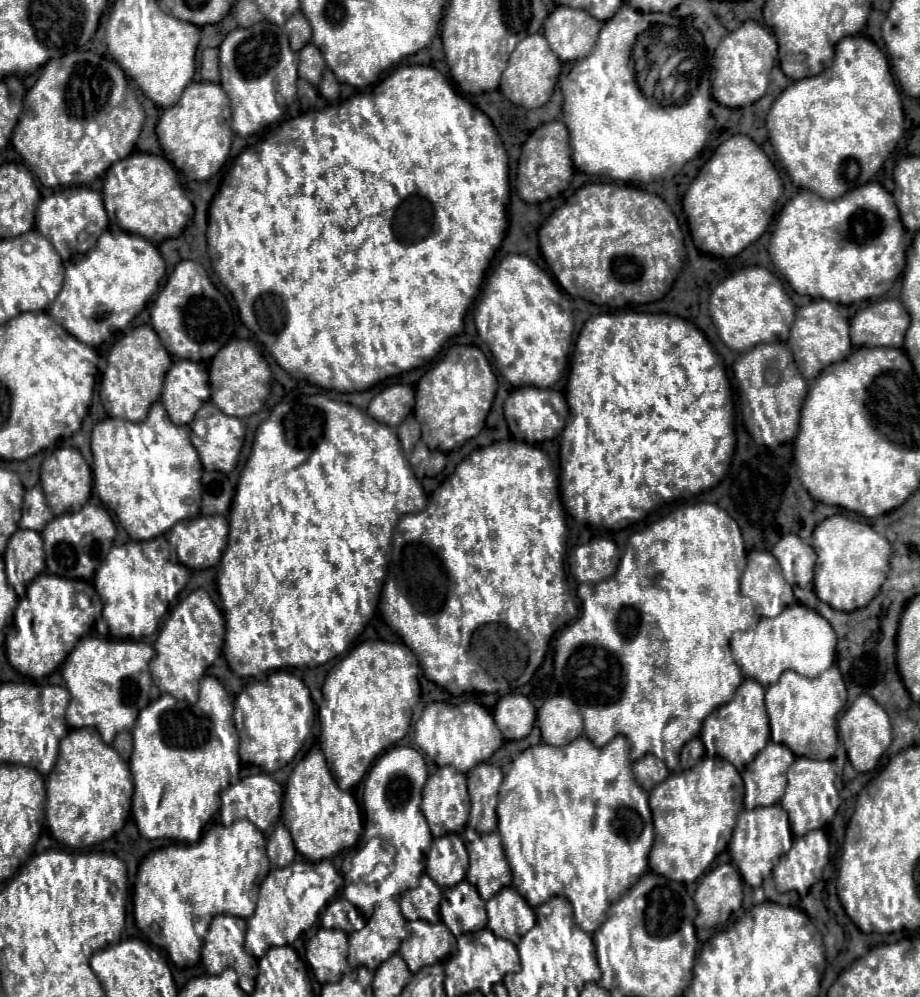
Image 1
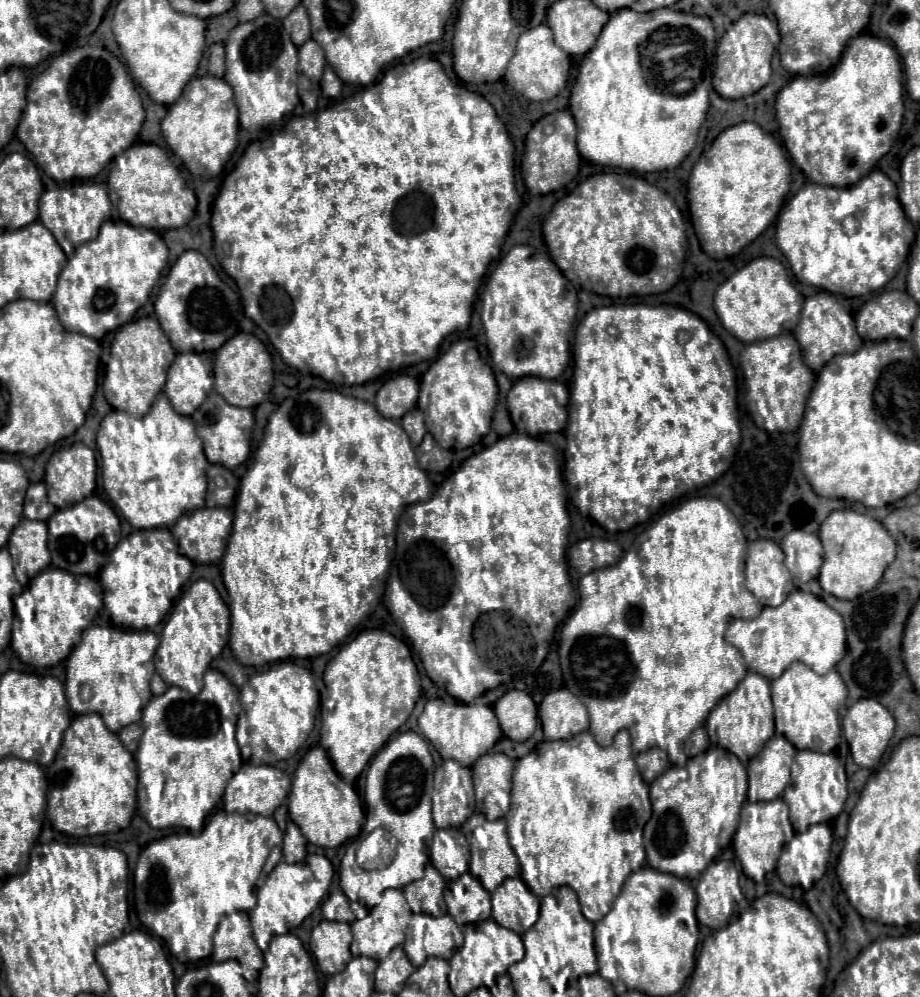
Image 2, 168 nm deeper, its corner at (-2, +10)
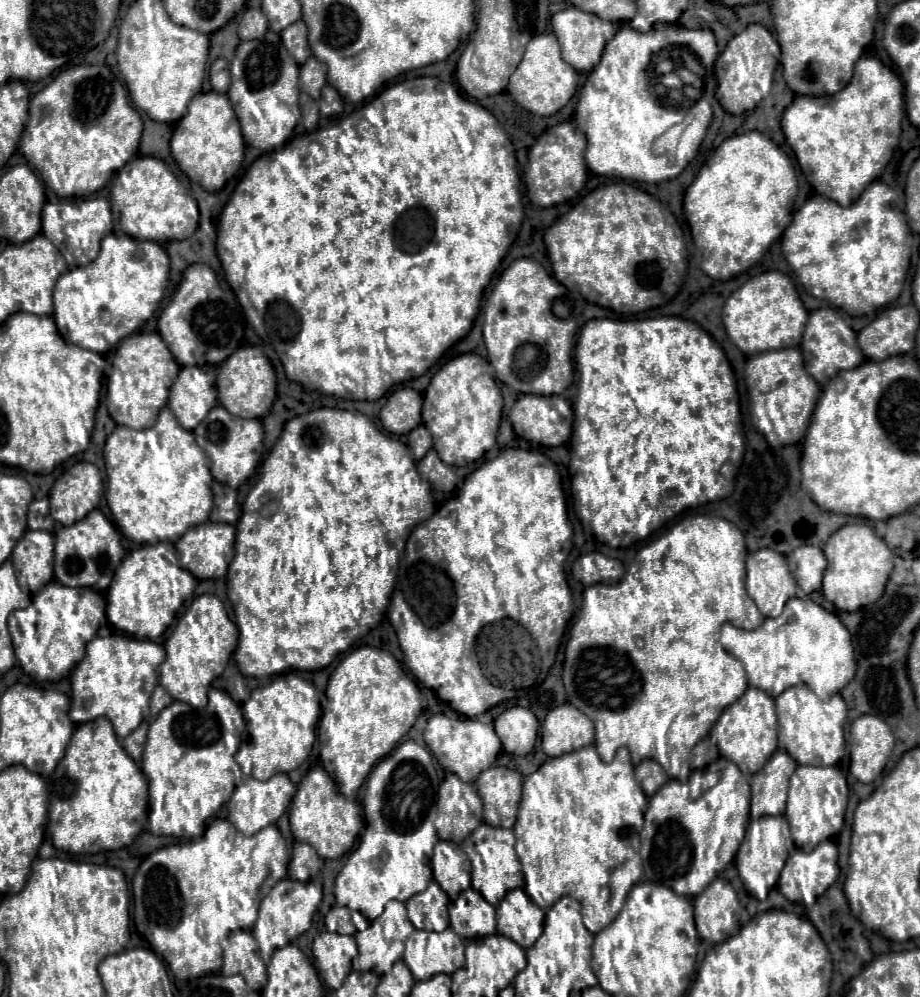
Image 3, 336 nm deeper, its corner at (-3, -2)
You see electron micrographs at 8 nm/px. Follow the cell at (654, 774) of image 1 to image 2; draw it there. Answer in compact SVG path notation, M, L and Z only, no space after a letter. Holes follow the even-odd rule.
M652 747L652 749L636 755L636 765L638 765L638 771L644 777L644 781L650 783L670 767L670 761L668 761L666 751Z

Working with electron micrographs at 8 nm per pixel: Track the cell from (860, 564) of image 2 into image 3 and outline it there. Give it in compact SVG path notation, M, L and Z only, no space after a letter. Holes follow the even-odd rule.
M845 525L835 531L823 547L827 569L823 577L823 595L839 611L857 611L871 605L885 591L885 583L893 569L893 553L887 543L867 525Z

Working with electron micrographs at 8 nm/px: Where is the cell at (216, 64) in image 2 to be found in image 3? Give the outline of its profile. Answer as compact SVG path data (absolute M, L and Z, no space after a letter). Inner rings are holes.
M217 59L211 63L209 69L209 79L211 79L211 87L217 93L227 93L229 91L229 61L227 59Z

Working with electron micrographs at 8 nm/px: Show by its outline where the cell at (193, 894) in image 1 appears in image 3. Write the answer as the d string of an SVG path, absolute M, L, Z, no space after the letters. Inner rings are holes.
M213 819L206 826L205 831L199 839L193 839L185 842L184 844L179 843L175 845L169 845L161 849L157 849L155 853L146 856L135 877L133 877L133 901L135 901L135 911L133 911L133 919L135 919L135 927L137 931L141 931L141 935L151 943L153 951L157 951L169 965L171 973L179 979L179 981L185 981L185 979L195 979L195 977L201 977L201 975L207 975L207 973L215 973L221 969L221 941L231 933L231 931L237 931L237 929L251 929L255 925L258 917L258 907L262 898L266 895L263 894L262 888L264 884L269 881L273 886L281 879L287 876L288 863L290 860L290 851L287 847L283 835L279 833L279 829L275 825L269 825L261 831L257 831L255 835L247 837L243 833L239 833L235 829L233 823L229 823L227 819Z

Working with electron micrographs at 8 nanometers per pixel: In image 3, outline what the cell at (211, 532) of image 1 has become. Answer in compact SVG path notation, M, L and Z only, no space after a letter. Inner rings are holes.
M203 523L187 529L187 533L175 543L179 553L179 565L189 569L197 579L219 579L225 577L229 567L229 553L233 561L235 553L235 527L229 523Z

